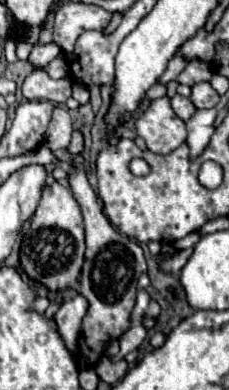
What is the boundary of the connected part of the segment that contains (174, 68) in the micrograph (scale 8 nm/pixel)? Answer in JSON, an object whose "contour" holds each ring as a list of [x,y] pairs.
{"contour":[[[172,57],[164,71],[163,75],[159,79],[159,83],[166,84],[166,82],[175,80],[175,78],[183,71],[186,67],[187,62],[182,57]]]}

